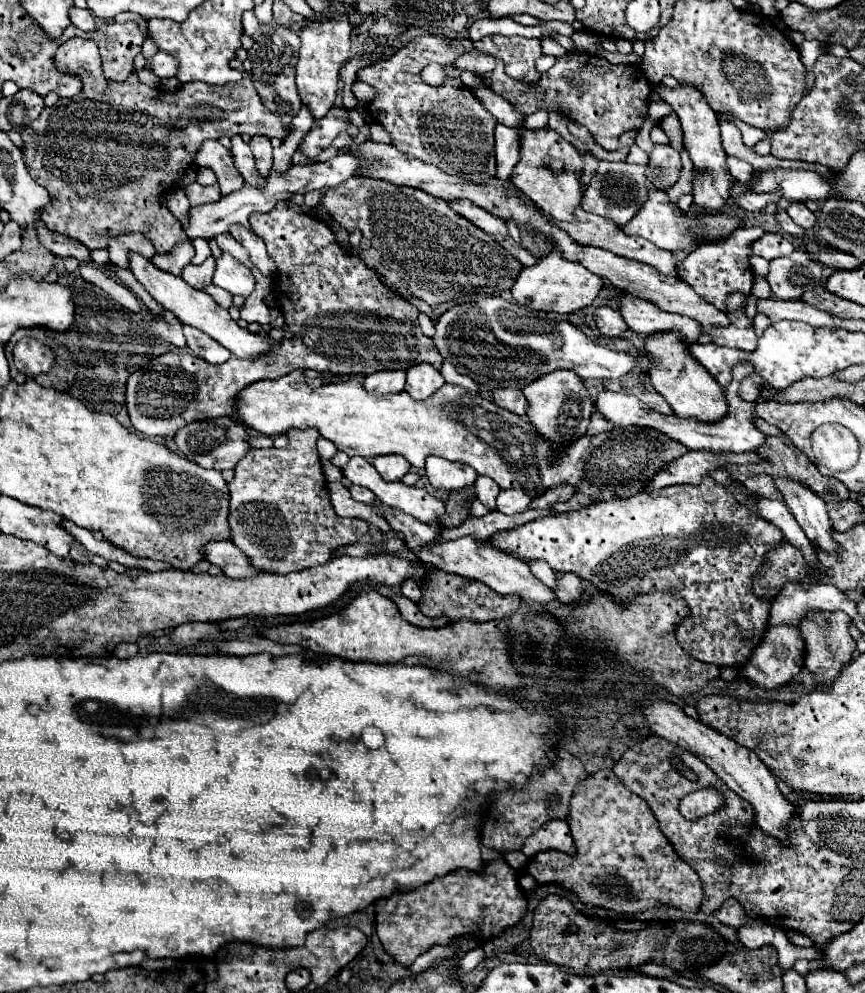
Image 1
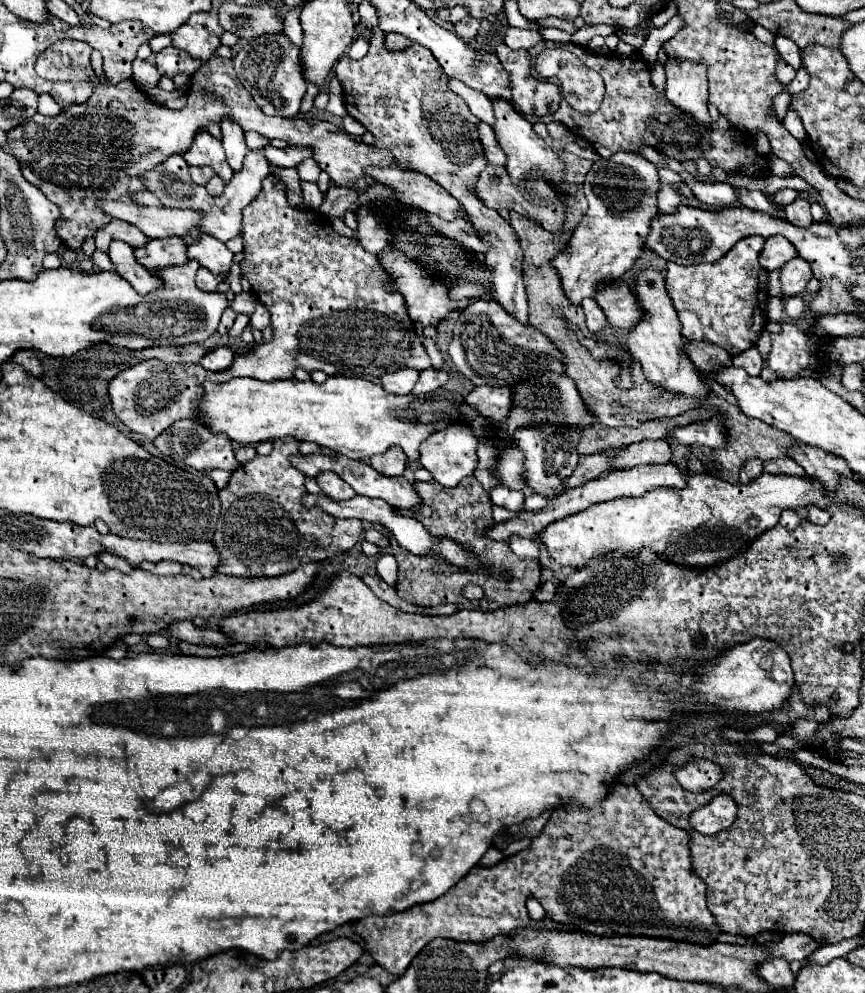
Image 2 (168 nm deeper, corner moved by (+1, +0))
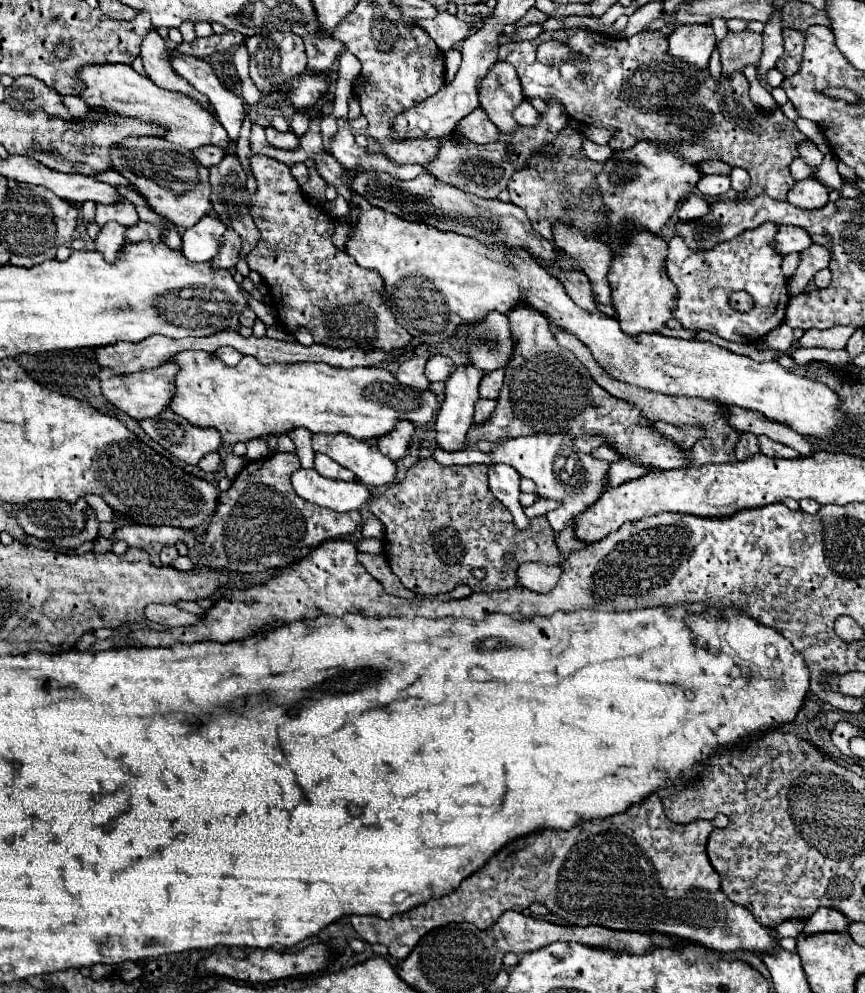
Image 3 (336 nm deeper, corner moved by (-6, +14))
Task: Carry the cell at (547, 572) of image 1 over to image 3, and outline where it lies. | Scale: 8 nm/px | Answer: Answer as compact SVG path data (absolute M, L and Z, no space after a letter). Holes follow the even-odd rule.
M491 465L489 467L489 489L491 493L511 511L515 527L529 529L529 519L523 513L523 507L519 503L519 483L521 475L517 469L511 469L509 465Z

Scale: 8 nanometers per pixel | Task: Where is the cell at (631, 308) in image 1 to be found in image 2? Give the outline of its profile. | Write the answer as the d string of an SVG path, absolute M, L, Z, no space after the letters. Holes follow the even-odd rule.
M622 279L600 283L600 289L596 291L594 299L612 327L628 329L634 327L638 319L642 319L642 309L634 293L628 289L628 285Z

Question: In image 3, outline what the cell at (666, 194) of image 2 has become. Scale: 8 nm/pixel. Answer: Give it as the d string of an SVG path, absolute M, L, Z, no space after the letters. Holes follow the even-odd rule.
M691 195L679 205L677 217L681 217L683 221L693 221L693 219L701 219L707 211L709 211L709 203L699 201L695 195Z

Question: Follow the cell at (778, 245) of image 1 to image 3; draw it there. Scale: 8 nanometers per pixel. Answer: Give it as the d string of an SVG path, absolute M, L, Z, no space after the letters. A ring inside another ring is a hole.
M781 225L777 235L775 235L775 251L781 255L789 255L789 253L801 253L803 249L807 249L811 245L811 237L807 231L803 231L801 227L787 227Z

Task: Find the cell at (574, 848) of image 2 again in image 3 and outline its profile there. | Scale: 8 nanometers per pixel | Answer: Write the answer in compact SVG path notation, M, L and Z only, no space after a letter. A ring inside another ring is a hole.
M651 793L651 797L643 799L639 805L631 805L631 809L627 809L625 813L619 813L619 815L611 815L607 819L591 819L591 821L581 821L579 825L567 829L567 831L561 831L561 829L541 829L541 831L535 831L535 833L529 833L525 837L519 837L511 843L507 843L497 855L493 855L477 873L473 873L471 877L463 879L463 883L449 895L441 897L441 899L433 899L429 903L423 903L419 907L413 907L409 909L407 913L399 913L399 915L393 915L391 919L381 919L377 915L351 915L351 923L353 923L353 929L367 941L367 943L381 943L389 949L389 955L393 959L405 959L413 947L417 945L417 941L429 933L431 929L435 927L443 927L447 923L473 923L475 927L479 929L489 929L505 911L525 911L529 909L529 905L533 901L539 901L539 903L545 903L549 907L551 913L563 917L565 921L569 921L571 925L601 925L601 927L609 927L609 929L617 929L617 931L637 931L637 933L663 933L663 935L671 935L671 937L679 937L679 939L685 939L685 941L693 941L693 943L699 943L707 949L715 949L715 951L721 951L721 953L735 953L735 951L751 951L751 953L757 953L757 955L771 955L775 953L775 949L779 949L779 941L771 935L771 929L769 927L763 927L755 921L755 917L751 917L751 911L731 903L725 893L721 891L721 885L719 885L719 875L717 871L711 867L709 863L709 857L705 853L705 845L707 845L707 837L709 833L713 831L713 823L711 821L691 821L687 825L679 825L679 823L673 823L671 819L667 819L667 815L663 813L663 807L661 807L661 799L657 797L657 793Z

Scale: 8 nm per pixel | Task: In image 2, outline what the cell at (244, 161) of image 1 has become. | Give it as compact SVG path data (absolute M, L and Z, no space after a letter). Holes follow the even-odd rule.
M224 117L220 121L220 129L222 129L222 145L226 151L226 159L234 171L240 171L244 155L248 151L246 143L244 143L244 133L242 133L240 125L236 121L232 121L230 117Z

